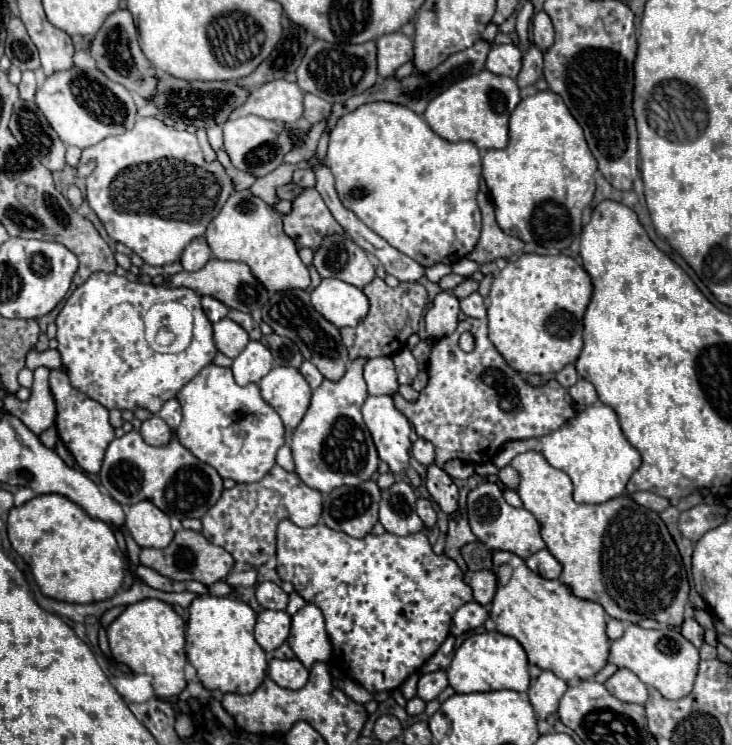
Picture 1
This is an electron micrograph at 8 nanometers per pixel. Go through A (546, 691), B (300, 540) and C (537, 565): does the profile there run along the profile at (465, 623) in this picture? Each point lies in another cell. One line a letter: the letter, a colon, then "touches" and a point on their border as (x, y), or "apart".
A: apart
B: touches (455, 612)
C: apart

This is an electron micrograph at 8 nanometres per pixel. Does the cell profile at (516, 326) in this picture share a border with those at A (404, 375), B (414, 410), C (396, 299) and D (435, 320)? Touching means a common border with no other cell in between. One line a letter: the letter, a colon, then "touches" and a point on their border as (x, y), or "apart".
A: apart
B: touches (499, 352)
C: apart
D: apart

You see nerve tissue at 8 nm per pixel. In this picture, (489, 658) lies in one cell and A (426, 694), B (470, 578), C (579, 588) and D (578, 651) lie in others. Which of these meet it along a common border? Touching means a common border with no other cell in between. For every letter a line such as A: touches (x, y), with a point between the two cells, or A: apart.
A: touches (447, 677)
B: apart
C: apart
D: touches (517, 641)

